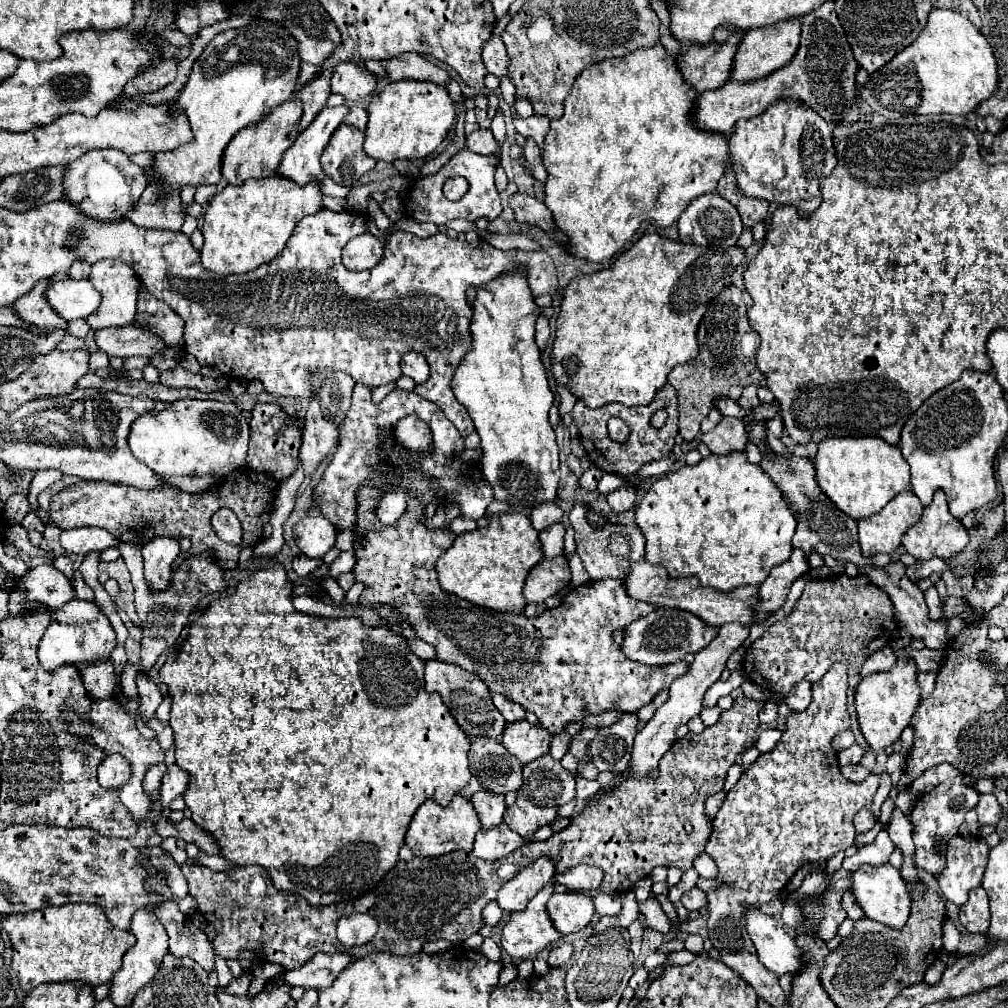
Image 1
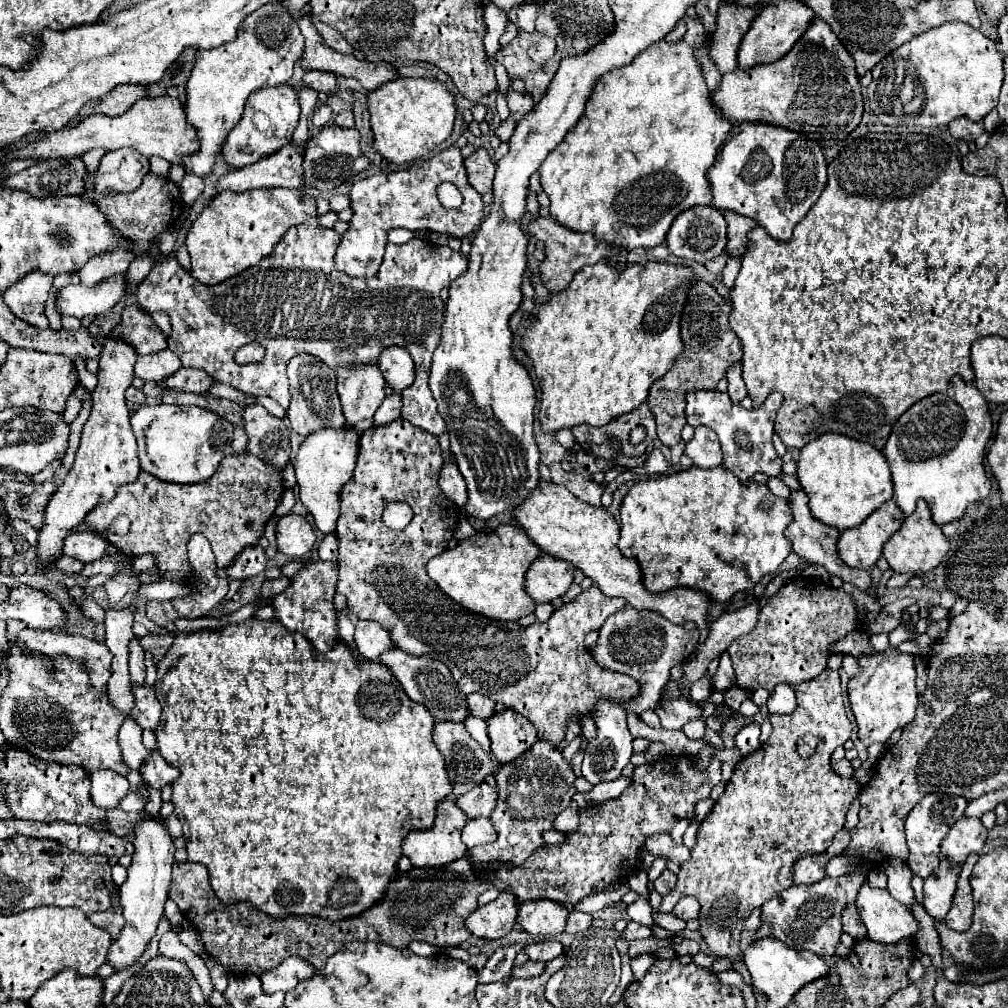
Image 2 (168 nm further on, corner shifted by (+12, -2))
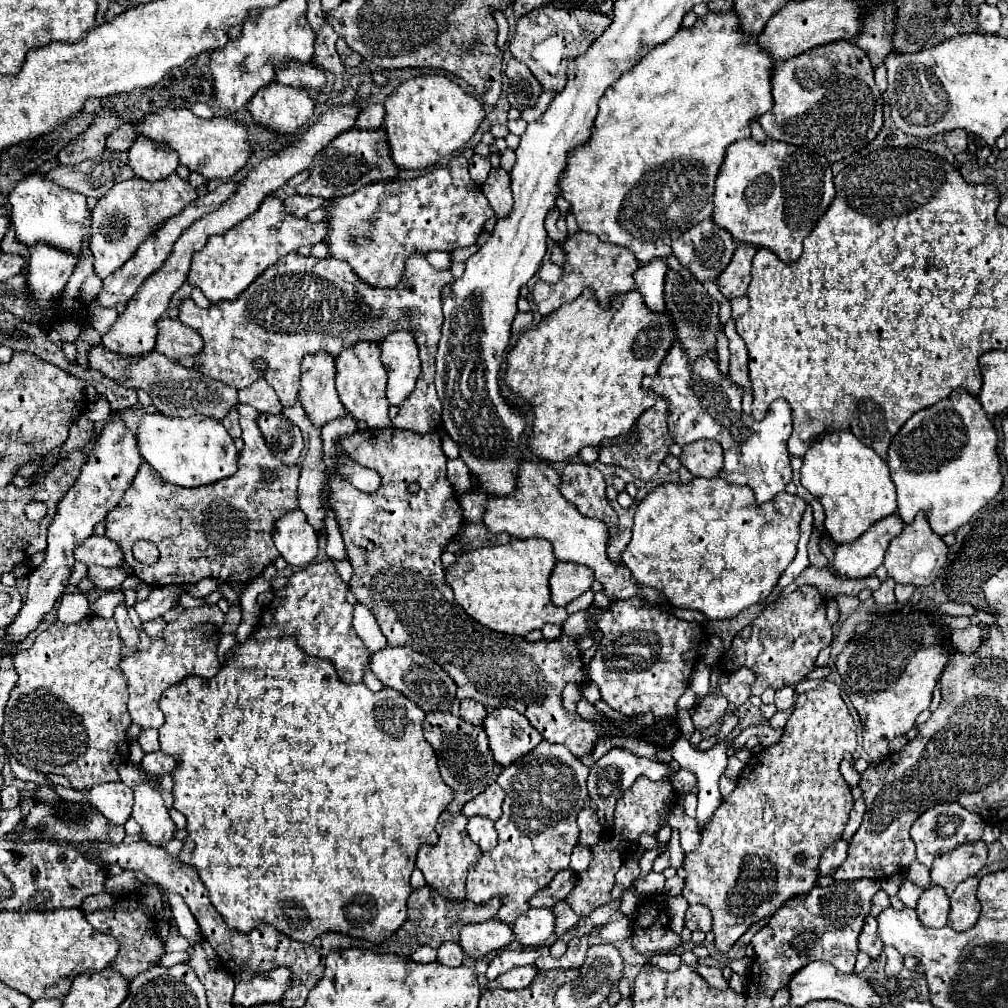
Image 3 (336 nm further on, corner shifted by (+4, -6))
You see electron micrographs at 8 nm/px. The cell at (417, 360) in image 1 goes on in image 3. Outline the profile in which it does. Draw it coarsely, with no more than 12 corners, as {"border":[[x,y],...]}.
{"border":[[414,335],[384,337],[388,403],[414,391],[420,359]]}

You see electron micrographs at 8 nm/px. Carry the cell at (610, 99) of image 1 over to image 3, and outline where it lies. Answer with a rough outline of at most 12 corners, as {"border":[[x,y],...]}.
{"border":[[708,11],[606,89],[562,197],[638,263],[712,217],[774,59]]}

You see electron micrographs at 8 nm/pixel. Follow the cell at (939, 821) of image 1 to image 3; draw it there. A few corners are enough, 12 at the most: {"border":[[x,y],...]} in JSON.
{"border":[[958,803],[922,813],[910,837],[932,861],[982,837],[986,823]]}

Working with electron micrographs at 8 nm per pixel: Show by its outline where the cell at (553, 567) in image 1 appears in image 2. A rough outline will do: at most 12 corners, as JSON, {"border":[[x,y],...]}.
{"border":[[540,555],[526,573],[526,593],[536,603],[562,597],[572,565]]}

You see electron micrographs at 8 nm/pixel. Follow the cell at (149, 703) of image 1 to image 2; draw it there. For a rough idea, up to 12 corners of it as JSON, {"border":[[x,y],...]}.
{"border":[[136,637],[130,643],[130,679],[146,679],[144,651]]}

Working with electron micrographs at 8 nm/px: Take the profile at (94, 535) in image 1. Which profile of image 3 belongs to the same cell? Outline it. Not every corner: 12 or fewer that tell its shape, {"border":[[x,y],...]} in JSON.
{"border":[[98,535],[82,541],[74,557],[86,565],[118,567],[118,543]]}

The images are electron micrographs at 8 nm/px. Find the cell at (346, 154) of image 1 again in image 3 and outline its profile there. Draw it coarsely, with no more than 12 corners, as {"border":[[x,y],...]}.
{"border":[[350,129],[312,161],[298,195],[336,199],[400,169],[384,129]]}

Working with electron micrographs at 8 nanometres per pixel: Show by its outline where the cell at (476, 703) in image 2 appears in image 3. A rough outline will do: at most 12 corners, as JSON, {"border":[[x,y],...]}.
{"border":[[464,699],[460,717],[470,725],[482,725],[486,707]]}

